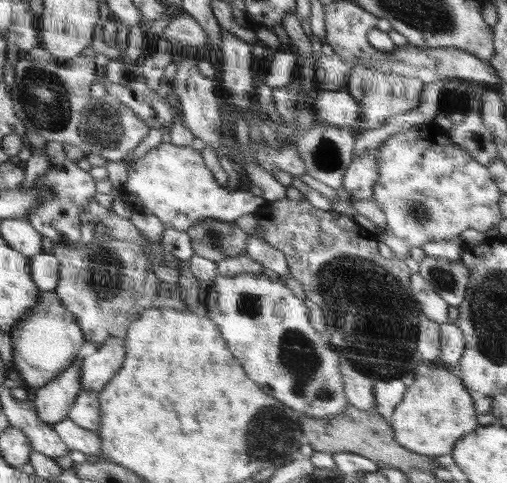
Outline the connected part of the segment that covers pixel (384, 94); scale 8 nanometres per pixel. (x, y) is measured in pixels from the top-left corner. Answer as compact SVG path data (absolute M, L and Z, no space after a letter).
M363 65L353 67L347 78L346 90L360 104L360 117L349 127L349 130L355 135L364 130L379 128L390 116L413 110L421 102L423 87L424 82L417 77L384 73L377 68L370 69Z

